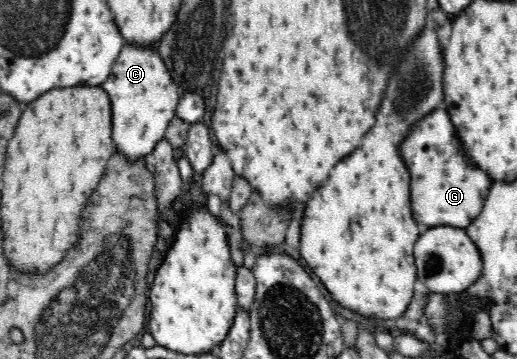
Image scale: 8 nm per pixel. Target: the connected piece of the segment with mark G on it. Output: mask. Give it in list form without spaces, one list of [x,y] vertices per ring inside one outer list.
[[[435,108],[431,114],[415,120],[415,124],[409,124],[406,130],[407,136],[399,140],[399,154],[411,174],[411,208],[415,220],[427,226],[469,226],[483,208],[489,180],[465,158],[449,114],[443,108]]]

